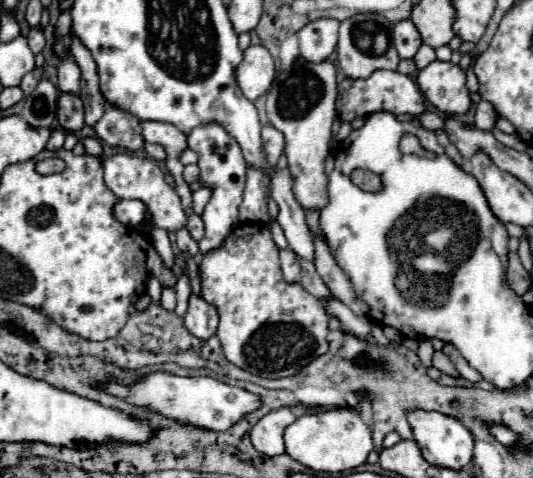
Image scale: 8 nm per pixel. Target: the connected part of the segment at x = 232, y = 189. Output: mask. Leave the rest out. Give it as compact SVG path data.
M208 123L204 127L194 129L188 135L188 147L200 155L198 167L200 167L200 181L206 187L212 187L212 197L204 207L202 221L204 221L204 237L198 241L200 253L218 249L226 235L238 225L238 205L242 201L242 189L246 183L246 161L242 157L242 151L238 143L226 133L224 127L216 123Z

